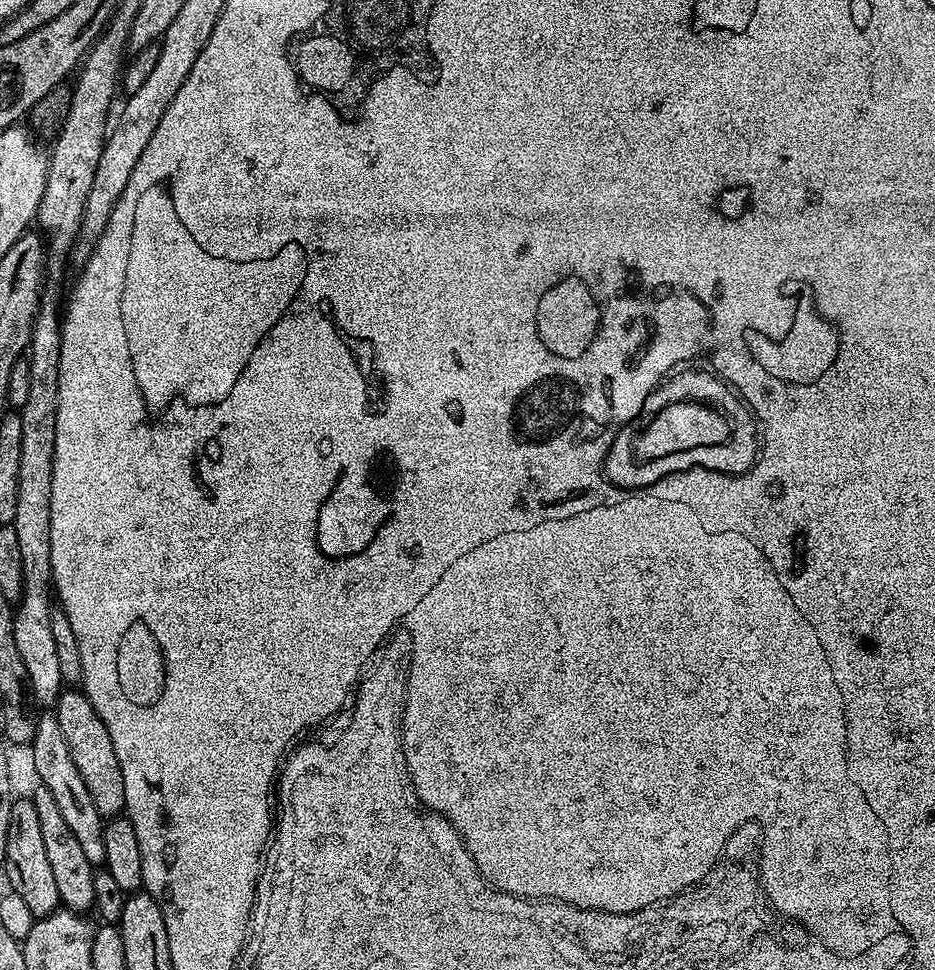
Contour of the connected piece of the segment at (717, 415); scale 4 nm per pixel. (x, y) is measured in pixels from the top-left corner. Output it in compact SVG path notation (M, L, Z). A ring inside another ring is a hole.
M719 376L708 379L708 469L713 474L742 476L756 464L762 437L758 425L739 395Z

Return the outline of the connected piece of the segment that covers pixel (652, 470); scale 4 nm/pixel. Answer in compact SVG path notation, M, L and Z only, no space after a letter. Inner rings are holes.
M675 374L669 375L646 398L640 413L614 438L604 459L604 474L611 484L618 488L645 488L656 484L667 476L679 472L691 472L688 465L688 380L680 380Z

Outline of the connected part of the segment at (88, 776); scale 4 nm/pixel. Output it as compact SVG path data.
M80 690L61 691L54 705L54 714L58 718L58 726L62 726L70 758L74 758L74 766L78 766L82 782L86 782L86 790L90 790L90 799L94 806L98 806L98 814L116 818L125 811L126 790L122 782L122 766L118 766L118 754L114 754L114 742L110 738L110 730L106 730L106 722L98 718L98 710L94 710L87 695L83 691L76 691Z

